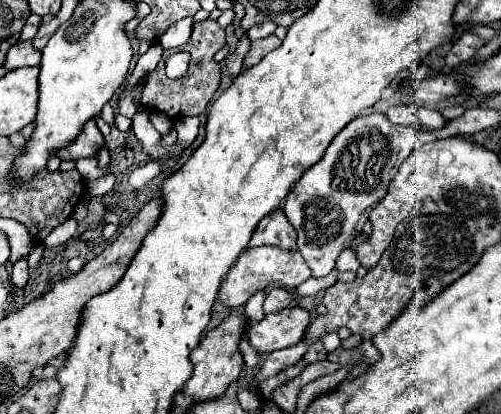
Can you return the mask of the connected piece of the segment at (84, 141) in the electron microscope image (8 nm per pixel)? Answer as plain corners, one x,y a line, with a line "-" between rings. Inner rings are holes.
96,120
86,122
86,126
82,126
82,134
78,134
78,140
70,142
70,146
58,150
58,158
60,160
78,160
78,158
86,158
86,156
96,156
96,152
104,146
104,136
96,126

